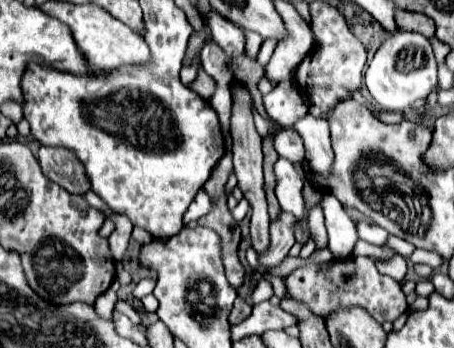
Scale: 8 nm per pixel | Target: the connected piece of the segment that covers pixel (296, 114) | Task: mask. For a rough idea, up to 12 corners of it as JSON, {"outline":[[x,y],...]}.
{"outline":[[281,81],[263,107],[271,119],[291,127],[309,111],[307,95]]}

